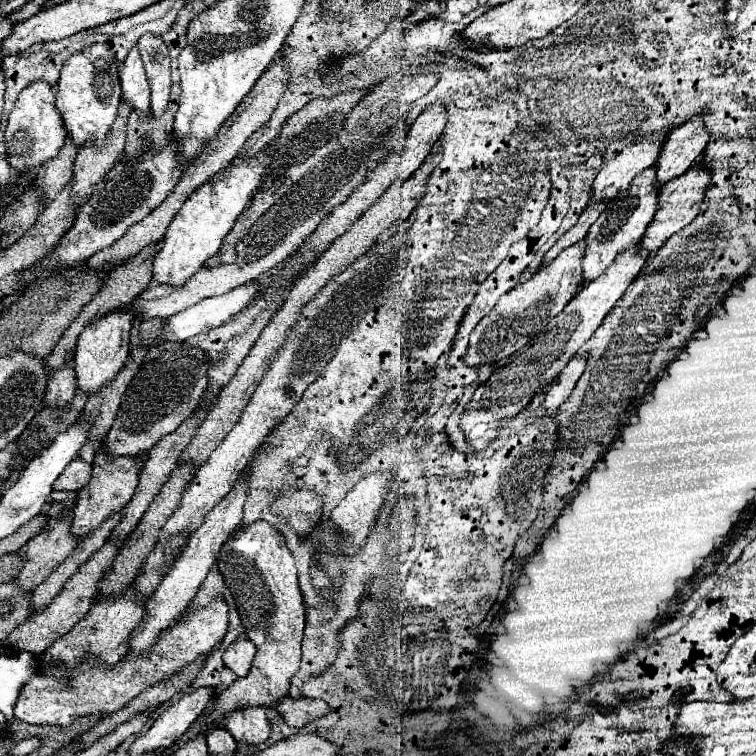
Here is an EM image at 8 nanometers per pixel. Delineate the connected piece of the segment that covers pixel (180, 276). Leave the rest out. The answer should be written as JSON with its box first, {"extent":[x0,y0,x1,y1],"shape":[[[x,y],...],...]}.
{"extent":[153,149,271,287],"shape":[[[261,149],[249,161],[233,161],[227,169],[217,173],[211,181],[201,185],[179,209],[175,219],[171,221],[161,245],[159,253],[153,259],[153,281],[159,285],[181,287],[191,279],[209,257],[219,251],[219,245],[227,231],[231,231],[235,219],[243,213],[245,205],[251,201],[257,185],[261,183],[271,157]]]}

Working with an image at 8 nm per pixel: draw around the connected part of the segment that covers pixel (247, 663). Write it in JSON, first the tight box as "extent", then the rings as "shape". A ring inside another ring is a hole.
{"extent":[223,639,255,677],"shape":[[[243,639],[243,641],[233,641],[225,653],[223,653],[223,661],[225,665],[239,677],[245,677],[251,669],[251,663],[253,663],[253,657],[255,657],[255,645],[249,641],[249,639]]]}

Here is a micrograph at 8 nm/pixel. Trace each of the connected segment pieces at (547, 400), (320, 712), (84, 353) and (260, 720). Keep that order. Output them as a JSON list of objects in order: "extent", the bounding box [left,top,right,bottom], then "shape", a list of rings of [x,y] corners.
[{"extent":[543,357,585,413],"shape":[[[573,357],[565,367],[563,371],[559,373],[559,377],[553,381],[551,389],[545,393],[543,397],[543,409],[549,411],[549,413],[555,413],[559,409],[559,405],[571,395],[577,379],[581,377],[585,369],[585,357]]]},{"extent":[275,697,329,727],"shape":[[[283,697],[275,703],[275,709],[279,711],[281,719],[289,725],[289,727],[303,727],[319,717],[323,717],[325,713],[329,713],[329,707],[325,705],[325,701],[321,699],[307,699],[307,697]]]},{"extent":[75,309,133,395],"shape":[[[123,309],[111,311],[105,317],[95,319],[89,327],[83,329],[77,347],[75,347],[75,373],[77,373],[77,387],[79,391],[87,395],[95,395],[107,385],[115,381],[119,371],[123,369],[129,349],[131,349],[131,327],[133,327],[133,315],[125,313]]]},{"extent":[223,707,269,743],"shape":[[[263,707],[235,709],[223,715],[223,725],[241,743],[263,743],[269,737],[269,719]]]}]

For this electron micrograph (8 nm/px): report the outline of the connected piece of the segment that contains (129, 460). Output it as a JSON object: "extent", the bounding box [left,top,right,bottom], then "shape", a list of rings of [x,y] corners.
{"extent":[71,449,141,539],"shape":[[[101,449],[95,451],[95,463],[93,463],[93,477],[91,481],[79,491],[79,501],[77,507],[73,509],[73,525],[71,525],[71,535],[83,539],[89,537],[91,531],[99,529],[99,525],[111,517],[111,513],[117,513],[123,509],[129,499],[135,493],[137,479],[139,479],[141,465],[135,463],[135,457],[119,457],[119,459],[107,459]]]}

